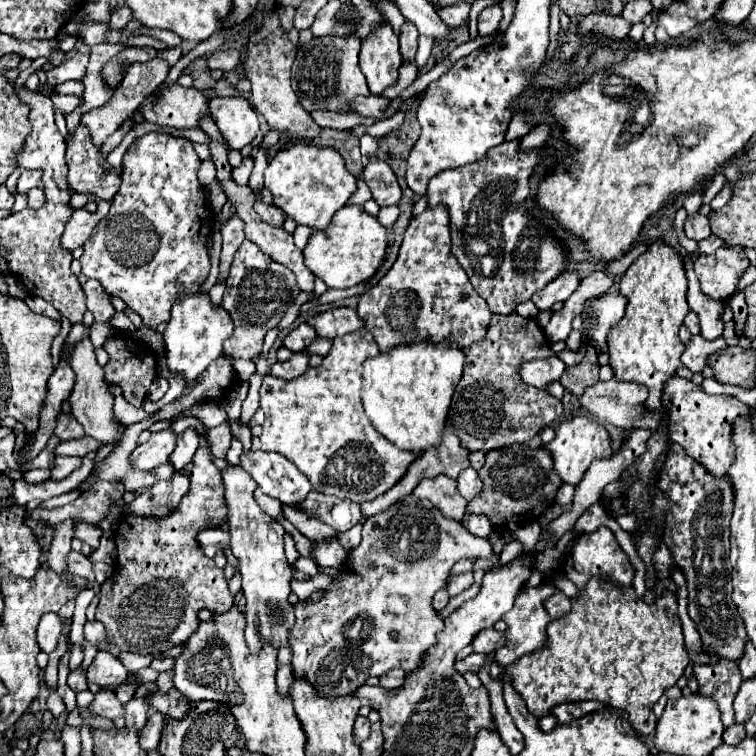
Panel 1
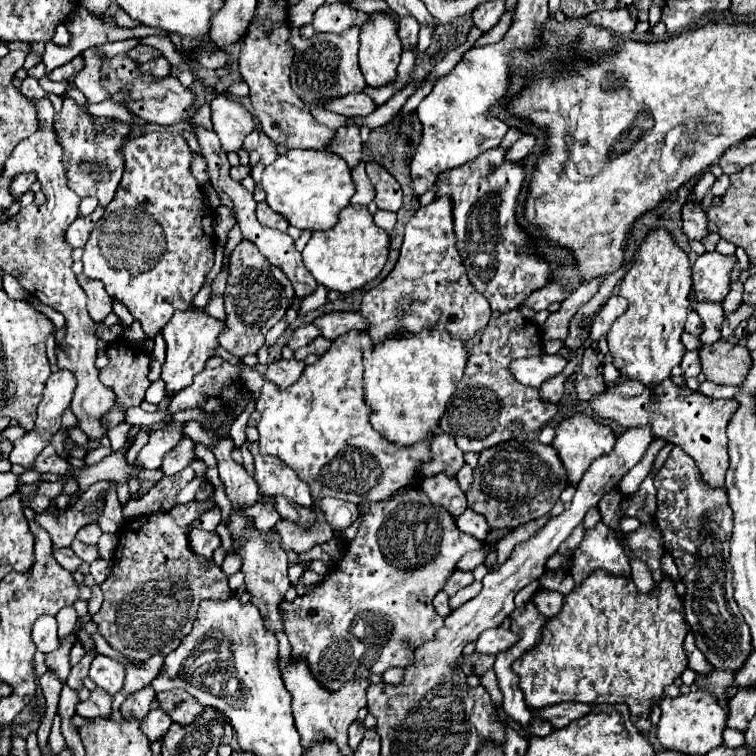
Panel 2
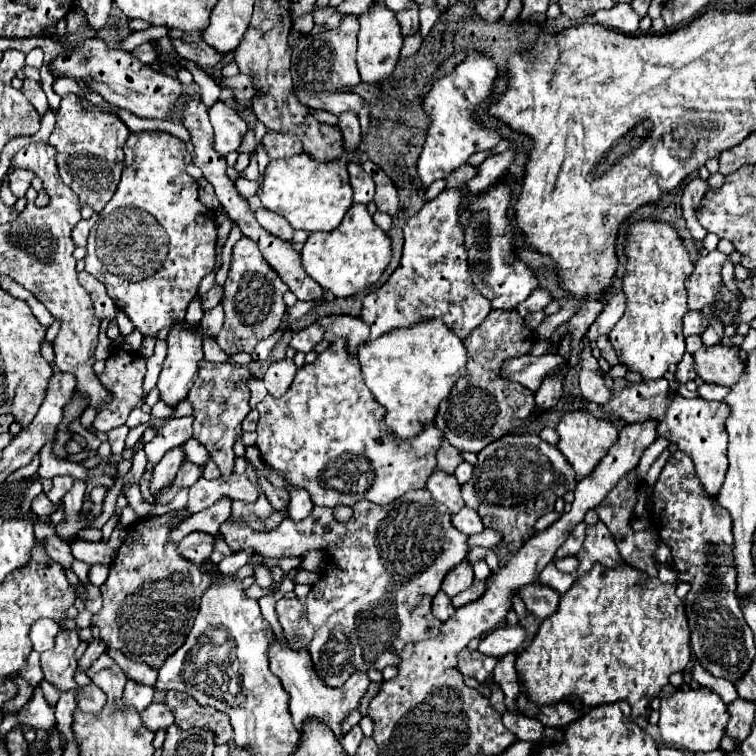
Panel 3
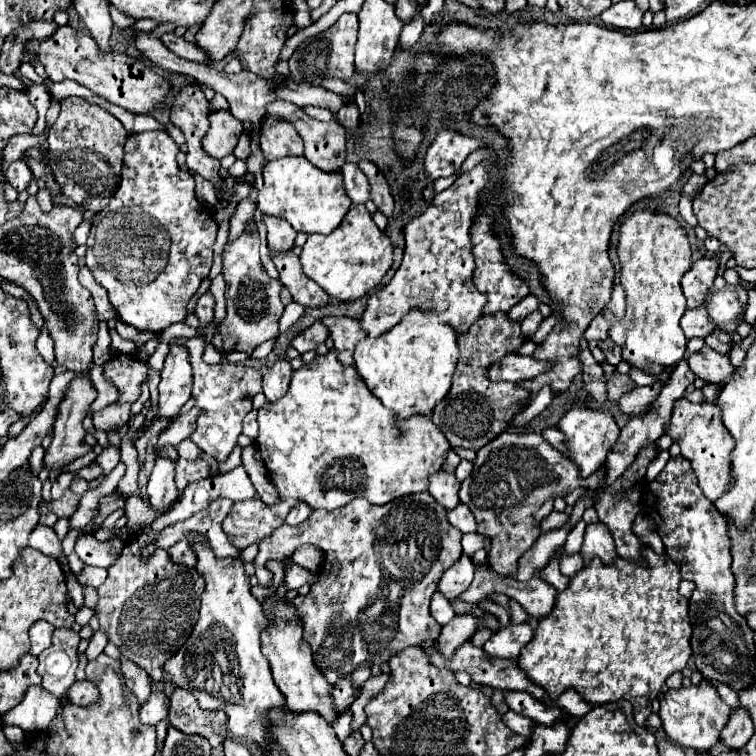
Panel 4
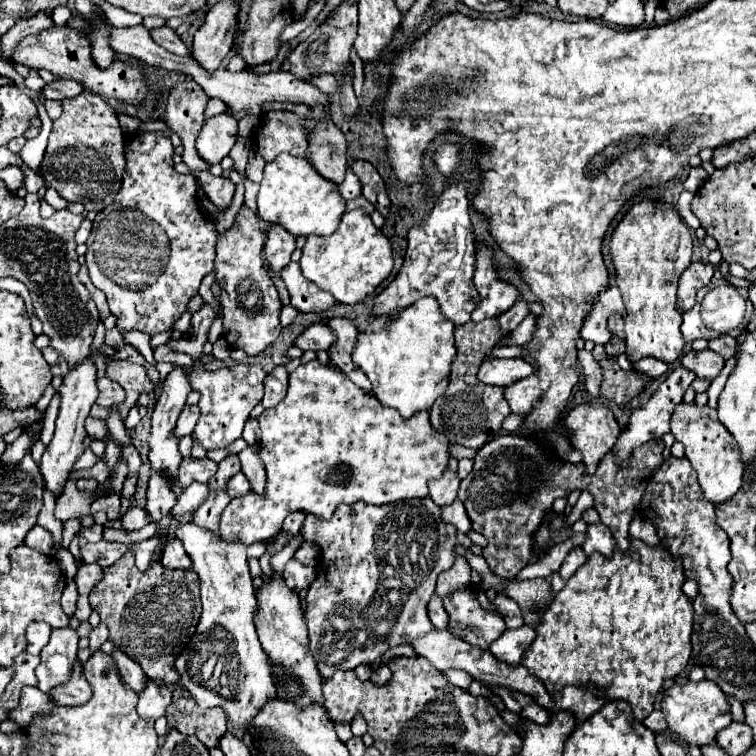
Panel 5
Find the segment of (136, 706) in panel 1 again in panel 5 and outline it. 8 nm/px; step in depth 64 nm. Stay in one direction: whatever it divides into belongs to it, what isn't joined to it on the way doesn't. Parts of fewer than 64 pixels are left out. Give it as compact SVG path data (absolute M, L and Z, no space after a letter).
M114 648L112 658L114 658L116 664L118 664L118 670L120 670L122 680L124 680L132 690L140 692L140 690L144 688L142 684L146 682L146 676L144 676L142 668L140 668L136 662L132 662L128 656L124 656L124 652L120 652L118 648Z

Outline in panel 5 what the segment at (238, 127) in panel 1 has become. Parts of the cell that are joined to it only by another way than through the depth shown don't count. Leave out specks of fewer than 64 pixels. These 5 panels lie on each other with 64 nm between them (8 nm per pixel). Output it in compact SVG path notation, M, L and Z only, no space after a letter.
M216 114L204 122L200 136L196 138L198 156L208 164L220 164L224 156L228 156L230 148L236 142L238 122L228 114Z

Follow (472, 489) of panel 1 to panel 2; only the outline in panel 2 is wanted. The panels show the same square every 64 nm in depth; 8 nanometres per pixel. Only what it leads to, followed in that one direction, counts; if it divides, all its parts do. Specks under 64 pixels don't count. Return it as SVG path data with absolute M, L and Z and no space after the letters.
M464 464L460 468L460 472L456 474L456 480L458 480L458 484L460 484L462 490L468 490L468 486L472 484L472 468L468 464Z

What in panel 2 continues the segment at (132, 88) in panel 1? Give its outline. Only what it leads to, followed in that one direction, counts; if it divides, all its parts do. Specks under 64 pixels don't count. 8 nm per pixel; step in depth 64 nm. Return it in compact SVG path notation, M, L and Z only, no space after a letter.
M160 56L160 58L156 58L156 60L150 60L150 62L140 64L140 70L142 70L142 72L148 72L148 74L152 74L152 76L156 76L156 78L164 78L164 76L168 76L168 72L170 72L170 64L168 64L168 60L166 60L164 56Z

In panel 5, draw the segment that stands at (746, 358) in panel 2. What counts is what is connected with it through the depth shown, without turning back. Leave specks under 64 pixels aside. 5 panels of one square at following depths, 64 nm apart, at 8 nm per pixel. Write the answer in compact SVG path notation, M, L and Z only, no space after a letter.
M700 350L700 352L684 352L680 358L680 364L688 370L692 370L698 378L706 378L706 380L714 380L718 376L718 372L724 368L724 358L718 356L712 350Z

